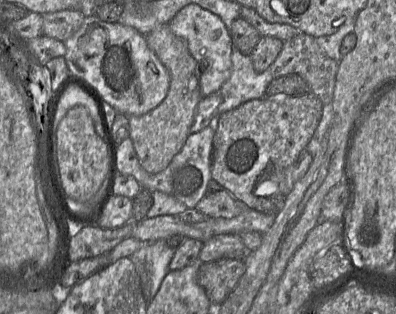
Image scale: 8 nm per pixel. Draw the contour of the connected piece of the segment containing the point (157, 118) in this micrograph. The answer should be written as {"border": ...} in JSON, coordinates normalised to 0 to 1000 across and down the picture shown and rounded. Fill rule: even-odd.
{"border":[[[412,76],[369,111],[371,140],[419,210],[429,236],[429,277],[417,315],[386,350],[359,366],[326,373],[328,439],[348,510],[374,551],[412,545],[457,478],[490,382],[500,328],[513,312],[505,290],[510,207],[485,178],[470,134],[442,111],[427,76]]]}

